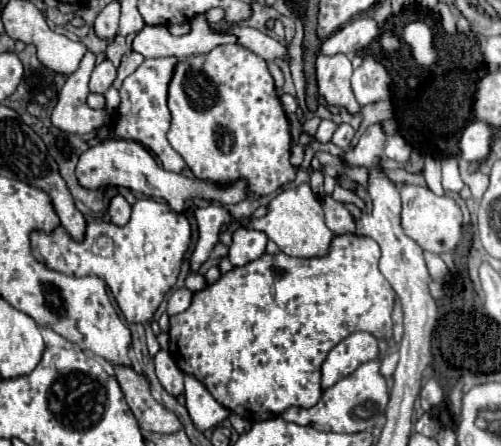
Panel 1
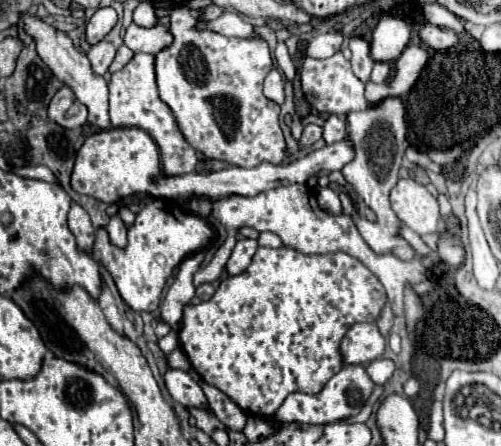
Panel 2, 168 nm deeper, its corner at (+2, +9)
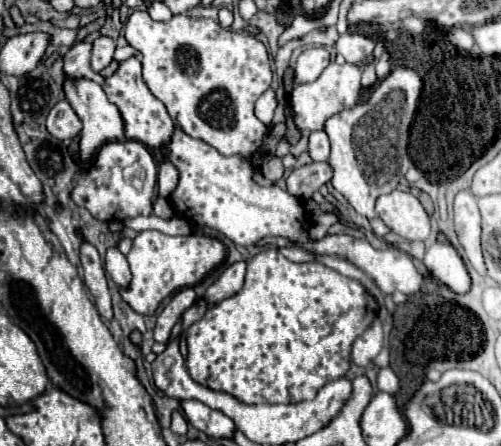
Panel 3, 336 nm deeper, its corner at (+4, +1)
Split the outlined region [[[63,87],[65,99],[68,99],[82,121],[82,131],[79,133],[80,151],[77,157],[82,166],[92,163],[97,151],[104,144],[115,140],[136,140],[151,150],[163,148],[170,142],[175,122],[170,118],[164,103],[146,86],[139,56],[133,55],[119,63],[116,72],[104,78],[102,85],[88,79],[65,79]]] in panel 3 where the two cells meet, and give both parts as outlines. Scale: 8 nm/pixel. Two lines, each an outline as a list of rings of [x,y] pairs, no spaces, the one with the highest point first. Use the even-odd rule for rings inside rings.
[[[133,55],[119,63],[116,72],[112,76],[104,78],[104,83],[101,86],[109,102],[116,105],[122,114],[126,139],[142,142],[151,150],[163,148],[170,142],[175,122],[170,118],[164,103],[158,100],[146,86],[139,56]]]
[[[88,79],[67,80],[64,82],[65,99],[68,99],[70,106],[82,121],[82,131],[79,133],[79,154],[78,161],[82,166],[93,162],[97,151],[104,144],[115,140],[125,140],[125,122],[122,114],[116,105],[109,102],[102,86]]]

